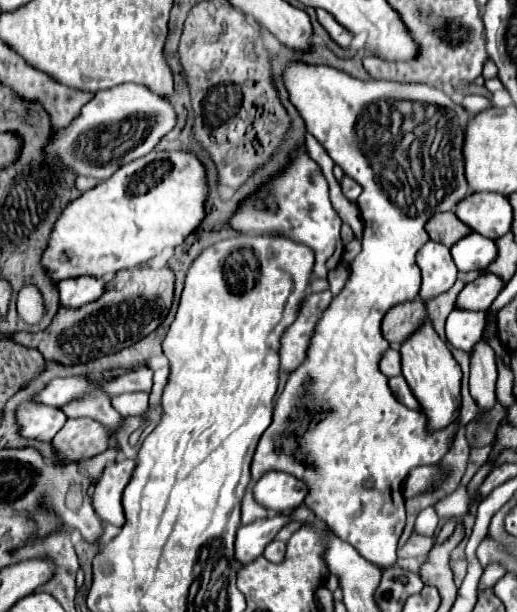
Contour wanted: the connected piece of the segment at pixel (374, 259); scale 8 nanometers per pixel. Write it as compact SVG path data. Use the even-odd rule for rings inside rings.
M302 62L288 64L284 84L292 104L304 118L308 132L316 136L334 164L362 186L356 204L364 222L364 236L362 252L352 262L350 280L324 310L312 336L308 358L290 374L284 392L278 396L274 420L262 434L252 460L252 482L270 470L288 472L304 480L310 488L314 516L322 518L336 536L352 544L366 560L380 568L388 568L396 562L396 546L406 520L402 482L412 468L436 464L448 452L458 424L454 422L444 430L426 432L424 412L410 410L394 398L388 388L388 378L378 368L378 362L388 348L380 322L392 306L418 296L420 268L416 264L416 252L430 240L424 230L428 218L436 212L454 212L456 204L468 196L462 146L464 128L472 114L430 84L358 80L328 66L308 66Z

